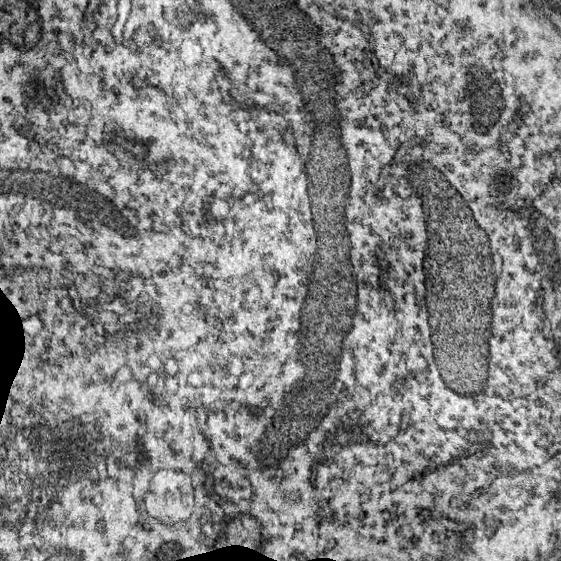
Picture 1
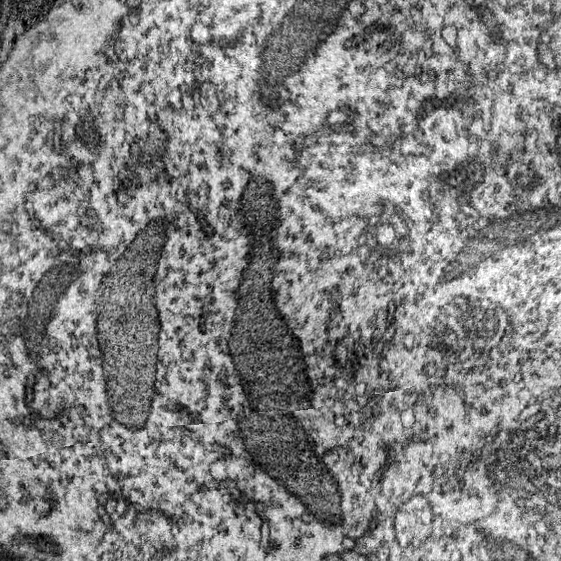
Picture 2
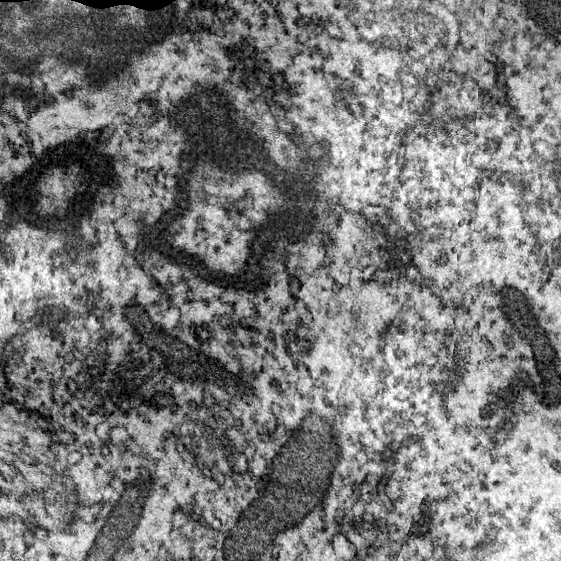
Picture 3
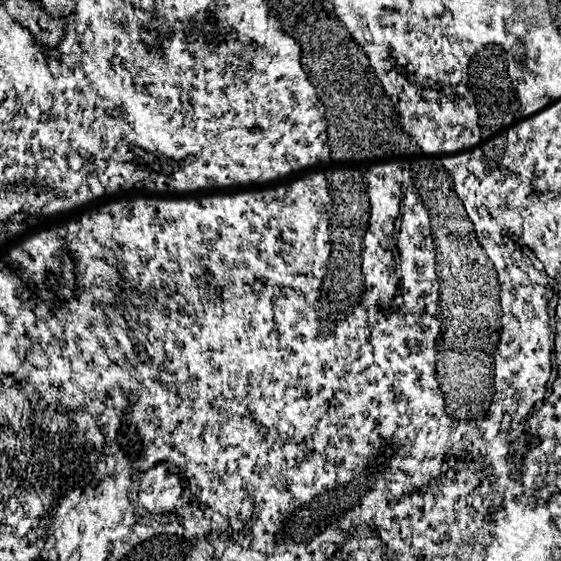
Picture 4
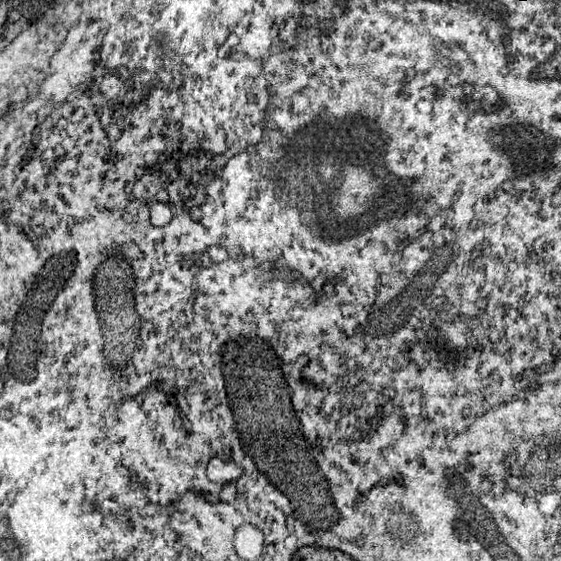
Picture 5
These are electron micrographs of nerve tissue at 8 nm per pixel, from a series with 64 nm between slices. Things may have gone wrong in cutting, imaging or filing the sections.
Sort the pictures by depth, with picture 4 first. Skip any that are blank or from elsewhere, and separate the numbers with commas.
4, 1, 2, 5, 3

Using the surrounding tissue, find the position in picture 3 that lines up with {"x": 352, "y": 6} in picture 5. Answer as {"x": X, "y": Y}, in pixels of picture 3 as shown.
{"x": 214, "y": 55}

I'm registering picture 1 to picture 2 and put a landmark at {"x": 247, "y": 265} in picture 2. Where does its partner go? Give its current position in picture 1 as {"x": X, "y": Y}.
{"x": 337, "y": 220}

